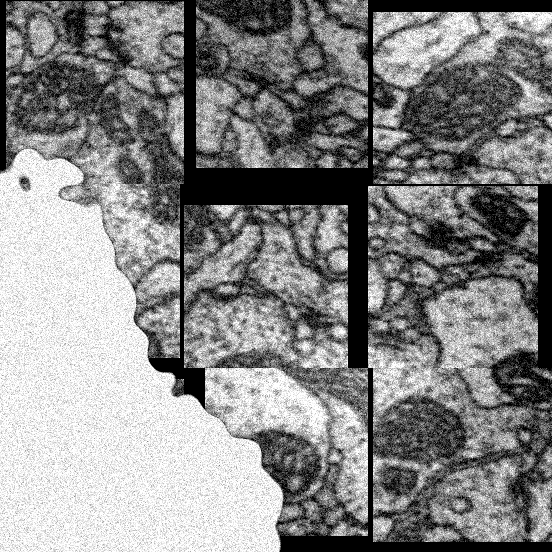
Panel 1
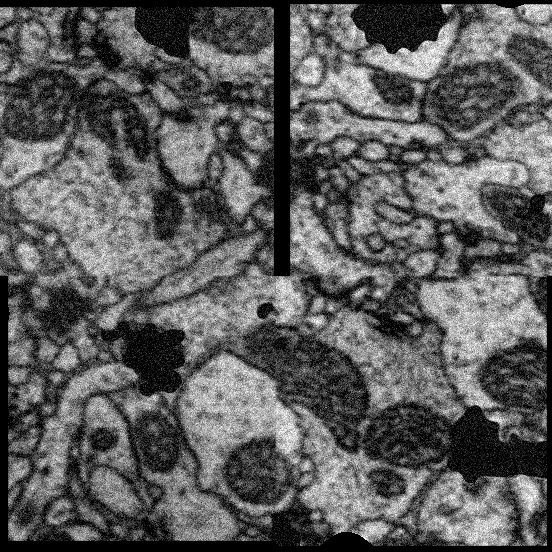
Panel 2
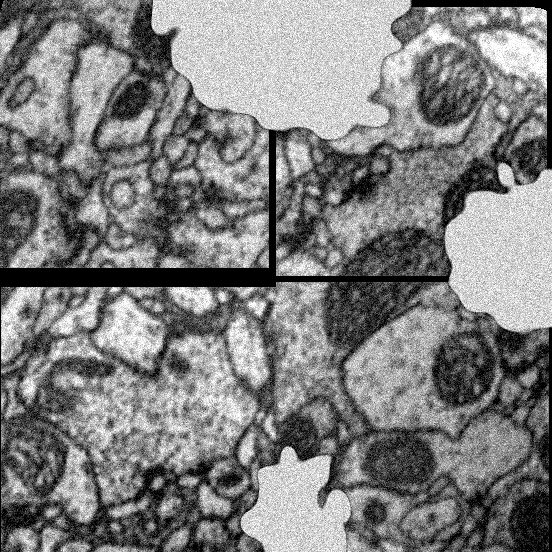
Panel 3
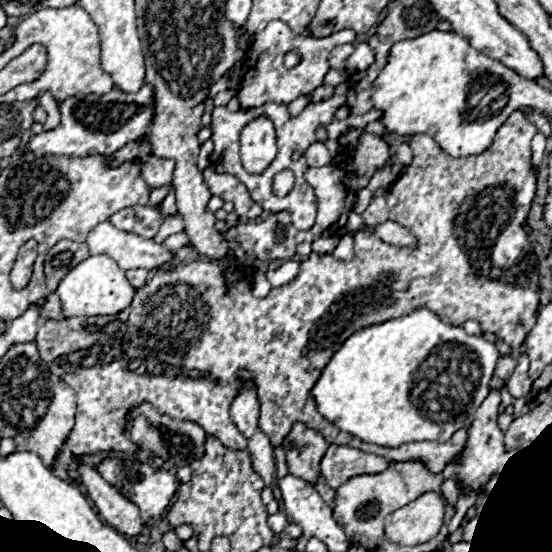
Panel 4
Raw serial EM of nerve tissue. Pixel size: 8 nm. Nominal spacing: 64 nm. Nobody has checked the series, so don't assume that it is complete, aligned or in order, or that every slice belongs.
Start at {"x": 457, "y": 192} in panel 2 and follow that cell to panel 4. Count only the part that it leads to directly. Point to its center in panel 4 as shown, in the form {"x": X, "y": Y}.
{"x": 265, "y": 79}

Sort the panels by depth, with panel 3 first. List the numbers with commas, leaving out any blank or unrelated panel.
3, 2, 1, 4

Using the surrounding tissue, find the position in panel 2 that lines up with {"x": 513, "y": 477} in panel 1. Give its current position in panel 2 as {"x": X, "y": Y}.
{"x": 503, "y": 482}

